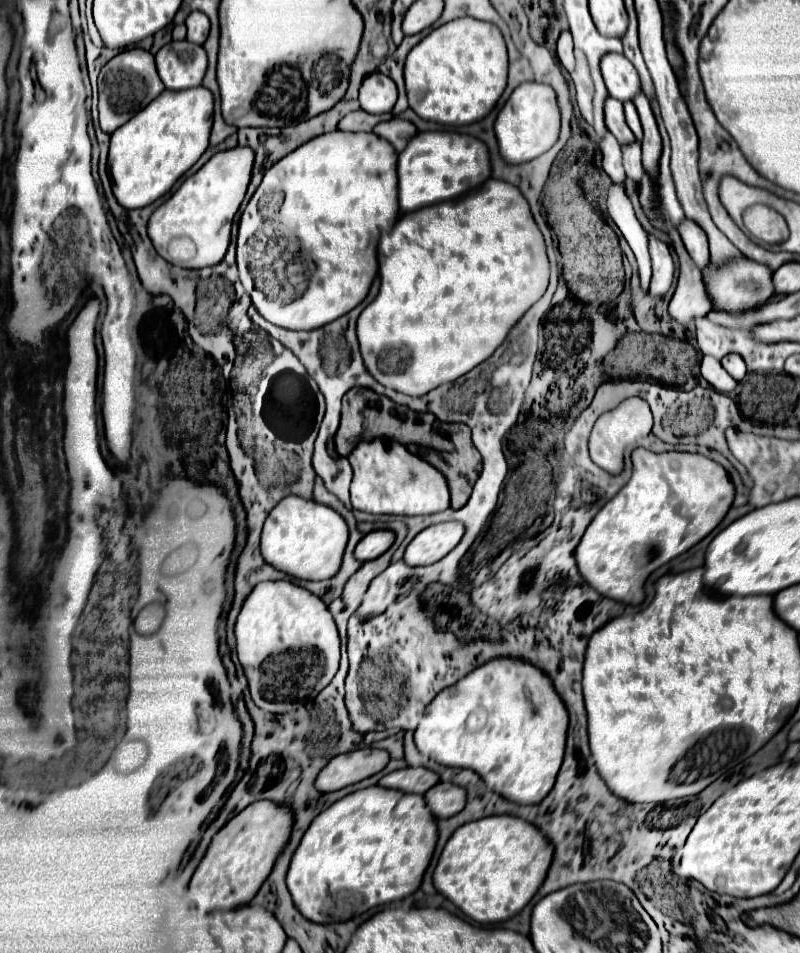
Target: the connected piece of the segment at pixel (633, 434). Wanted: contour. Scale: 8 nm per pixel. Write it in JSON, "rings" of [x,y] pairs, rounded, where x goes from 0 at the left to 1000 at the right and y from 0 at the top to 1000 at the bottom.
{"rings":[[[801,418],[779,420],[769,430],[751,434],[749,441],[744,443],[739,460],[736,460],[739,483],[761,497],[776,497],[776,493],[779,493],[779,474],[781,474],[784,466],[806,460],[814,453],[814,447],[816,447],[816,439],[814,439],[814,430],[811,430],[806,420],[801,420]]]}

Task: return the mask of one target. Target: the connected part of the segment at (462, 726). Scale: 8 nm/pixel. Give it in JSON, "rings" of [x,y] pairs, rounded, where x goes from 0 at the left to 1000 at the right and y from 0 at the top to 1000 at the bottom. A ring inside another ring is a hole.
{"rings":[[[619,690],[549,726],[516,776],[529,793],[551,804],[594,808],[631,839],[674,844],[701,806],[709,758],[709,745],[681,707],[654,693]]]}

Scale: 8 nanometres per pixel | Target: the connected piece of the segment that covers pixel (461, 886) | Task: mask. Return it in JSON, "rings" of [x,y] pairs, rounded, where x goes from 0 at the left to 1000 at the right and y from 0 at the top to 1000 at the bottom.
{"rings":[[[611,856],[566,873],[544,909],[541,930],[589,965],[599,970],[629,967],[651,957],[669,940],[689,900],[691,888],[669,867],[644,856]]]}

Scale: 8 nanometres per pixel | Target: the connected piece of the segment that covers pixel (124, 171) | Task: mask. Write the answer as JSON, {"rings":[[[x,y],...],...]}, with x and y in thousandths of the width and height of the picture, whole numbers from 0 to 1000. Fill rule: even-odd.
{"rings":[[[246,90],[231,97],[206,94],[191,109],[179,113],[166,126],[139,141],[136,180],[141,185],[141,204],[154,218],[179,218],[191,214],[249,168],[261,153],[266,130],[266,101]]]}

